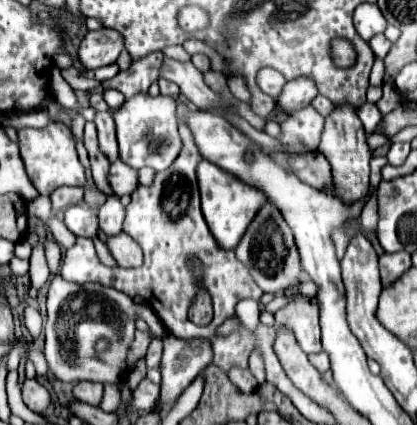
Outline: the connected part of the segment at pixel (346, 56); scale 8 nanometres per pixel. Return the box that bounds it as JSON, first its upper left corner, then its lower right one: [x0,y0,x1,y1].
[332,39,354,67]

